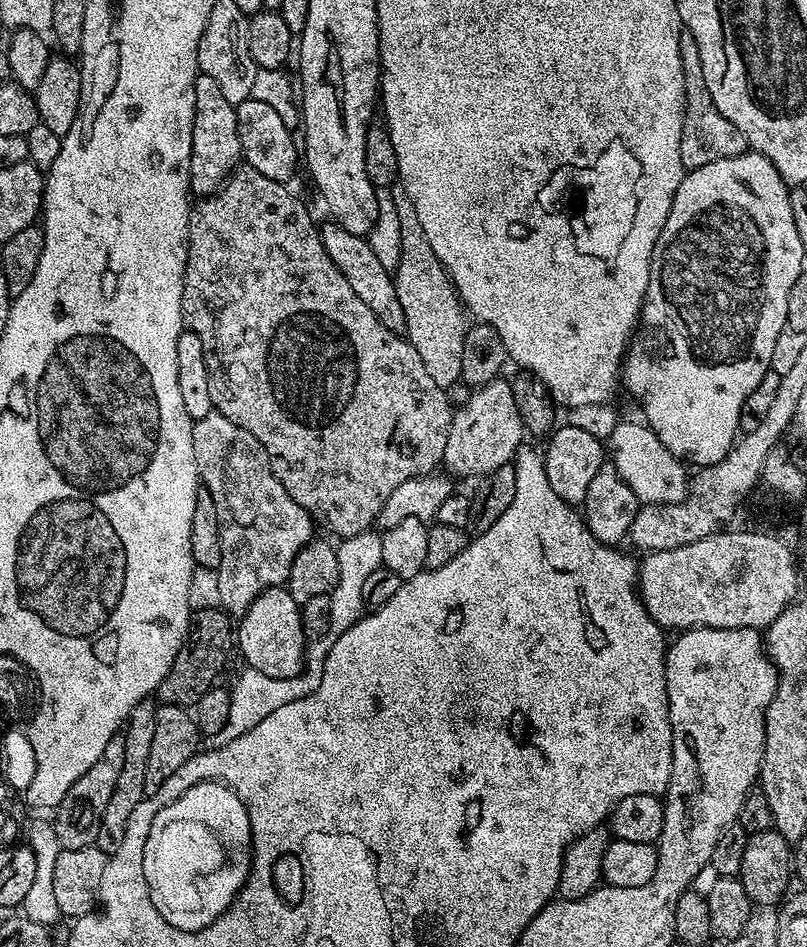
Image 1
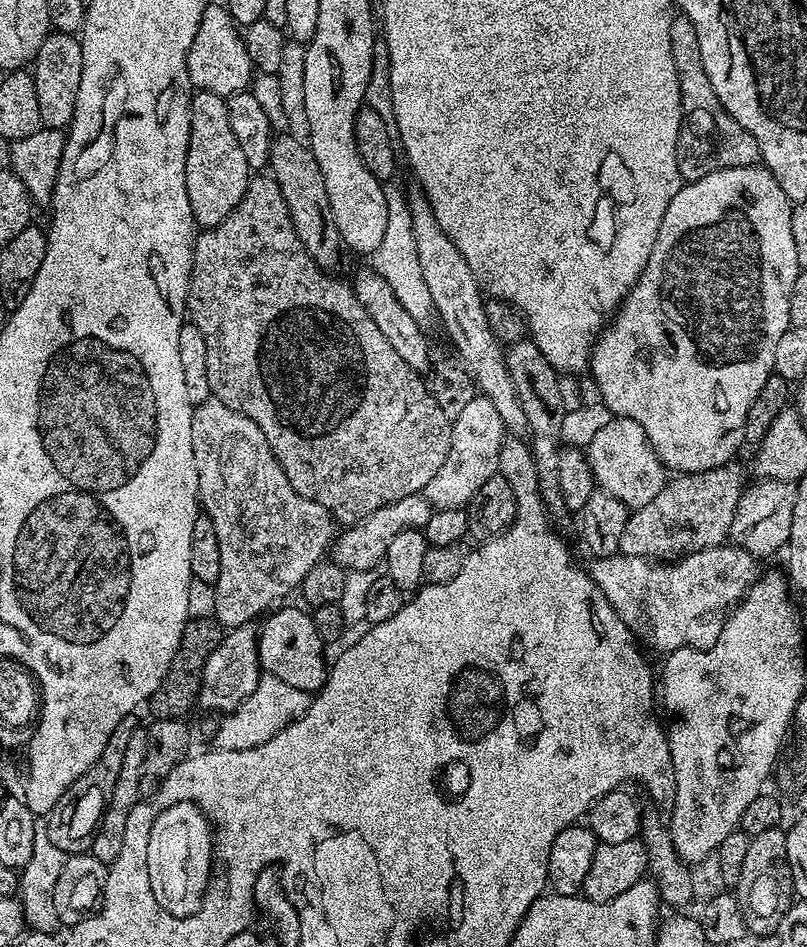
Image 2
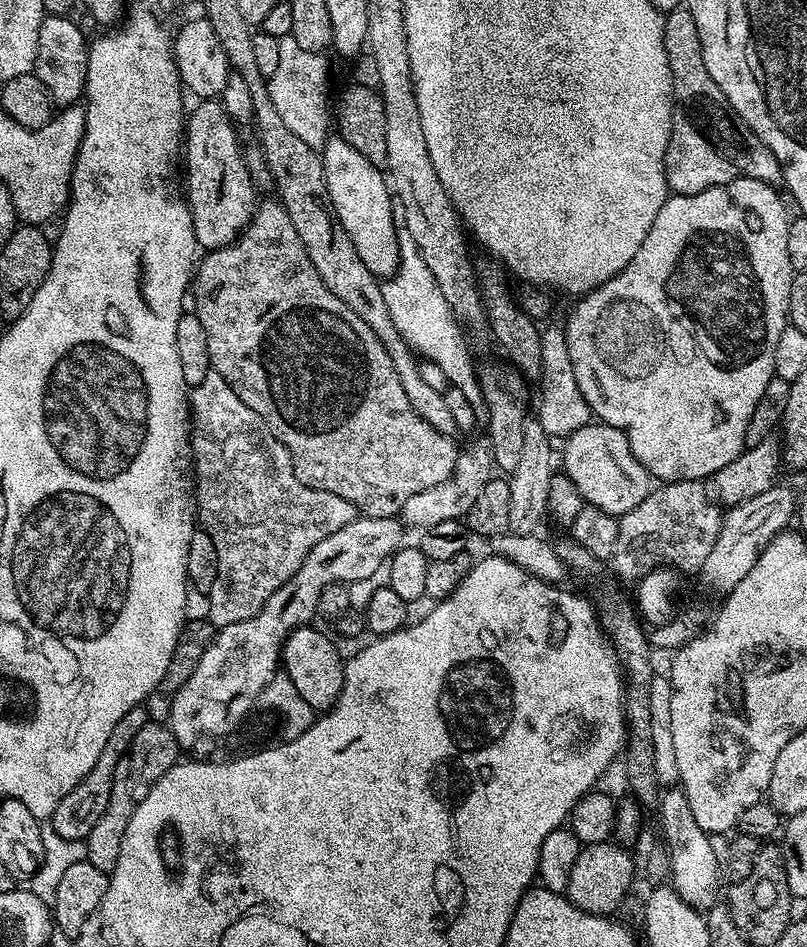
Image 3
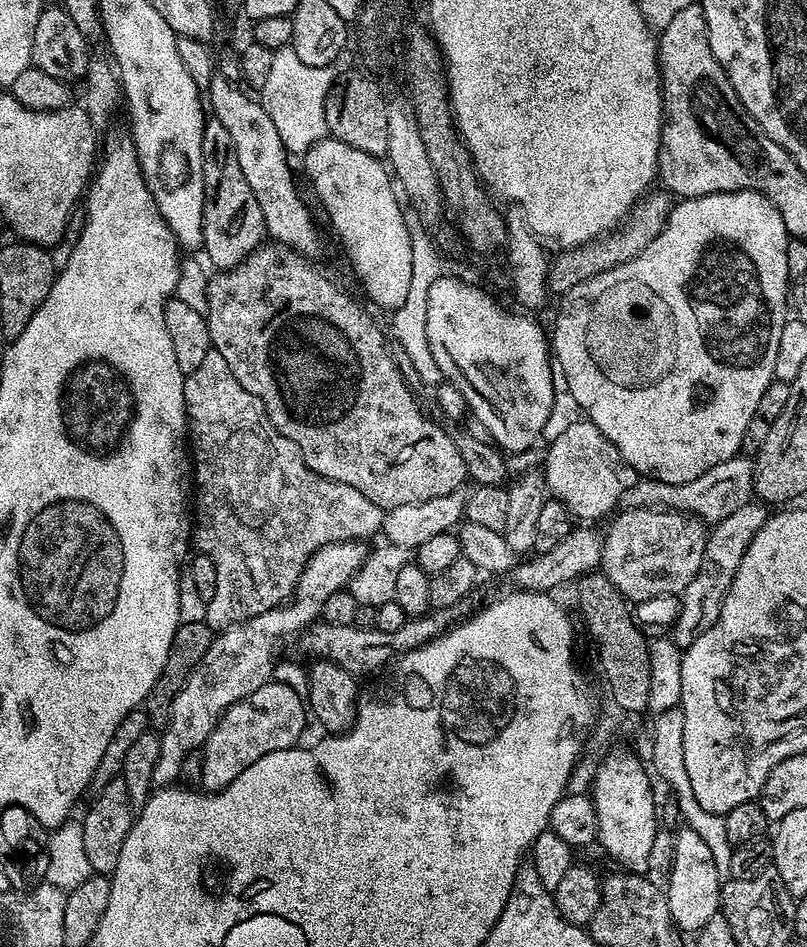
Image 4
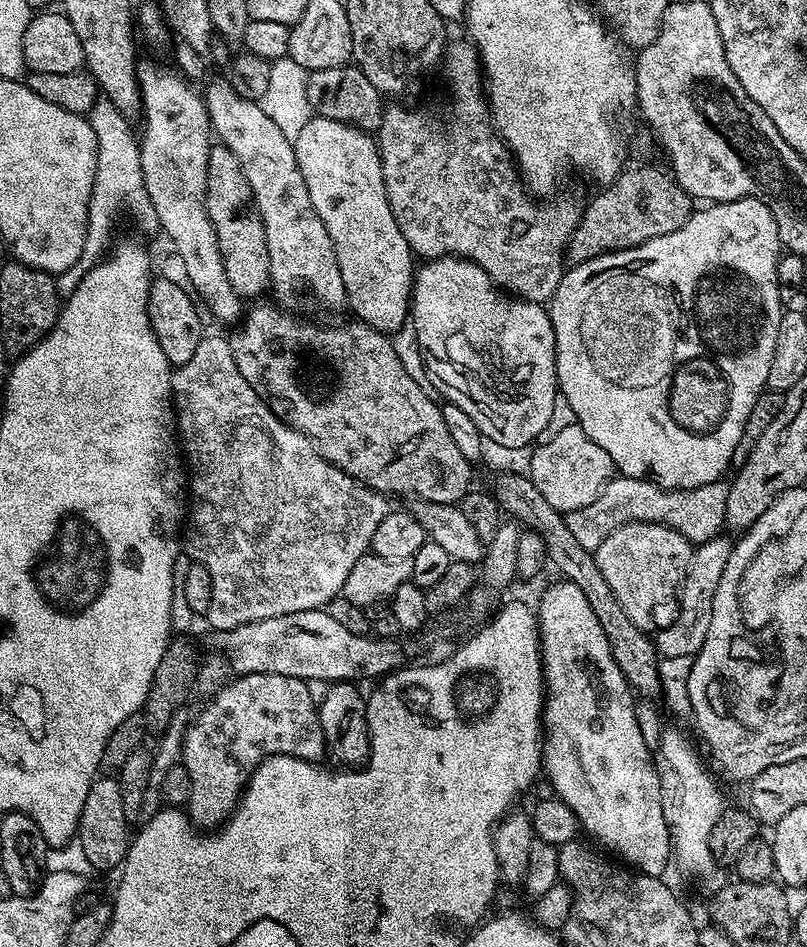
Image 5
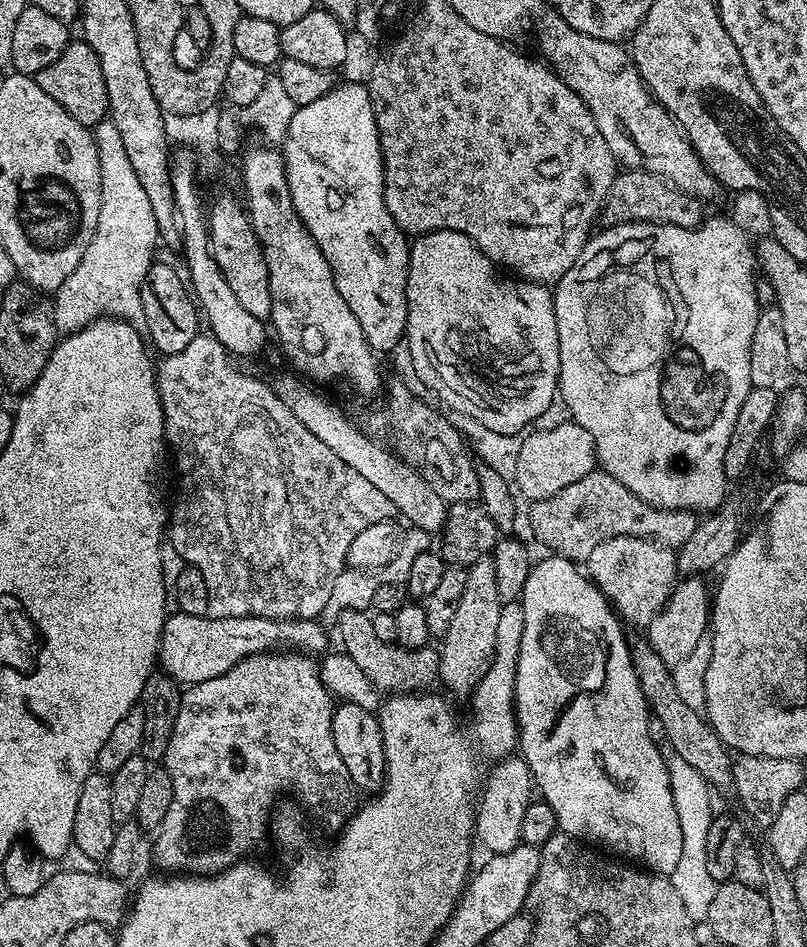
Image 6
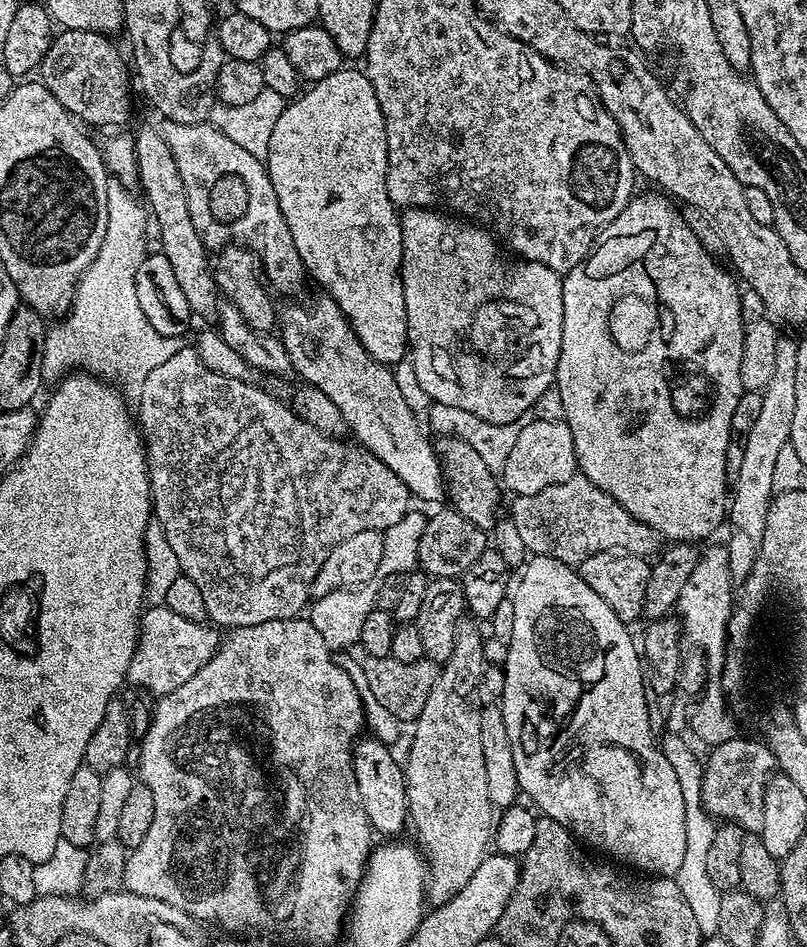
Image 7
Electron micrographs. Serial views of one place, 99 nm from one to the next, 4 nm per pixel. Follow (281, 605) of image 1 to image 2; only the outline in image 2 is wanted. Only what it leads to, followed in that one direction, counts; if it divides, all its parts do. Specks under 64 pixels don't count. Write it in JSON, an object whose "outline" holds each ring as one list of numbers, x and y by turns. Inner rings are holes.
{"outline":[[303,607,279,608,269,611,263,621,265,624,261,623,258,628,256,645,261,669,265,673,277,675,288,686,315,694,328,680,330,664,327,659,324,661,324,639,318,634,311,615]]}

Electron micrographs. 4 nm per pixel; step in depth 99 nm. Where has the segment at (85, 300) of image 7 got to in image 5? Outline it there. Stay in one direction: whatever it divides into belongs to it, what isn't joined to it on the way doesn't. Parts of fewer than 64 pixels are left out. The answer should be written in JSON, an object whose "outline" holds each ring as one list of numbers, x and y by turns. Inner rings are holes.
{"outline":[[105,98,97,99,92,111,87,113,88,120,96,135,96,173,94,186,88,203,88,229,82,246,82,254,72,268,59,273,56,290,57,293,67,294,73,292,84,273,88,272,109,251,108,239,112,236,112,219,120,208,120,203,128,203,128,212,132,220,144,232,156,232,159,229,158,214,154,214,154,202,146,194,146,186,142,178,142,158,140,157,140,141,137,133,132,132,133,124,129,117,124,116]]}

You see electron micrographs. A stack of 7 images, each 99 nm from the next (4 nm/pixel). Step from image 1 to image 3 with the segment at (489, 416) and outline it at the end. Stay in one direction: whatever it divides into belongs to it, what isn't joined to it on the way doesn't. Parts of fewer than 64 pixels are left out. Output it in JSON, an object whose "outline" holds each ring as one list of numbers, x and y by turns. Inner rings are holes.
{"outline":[[487,443,470,445,465,452,463,449,457,455,454,470,450,478,446,478,446,482,438,482,438,486,422,490,422,494,414,494,414,498,406,501,406,506,402,506,400,511,403,523,409,529,427,530,438,526,438,522,450,522,467,517,470,506,474,506,474,501,482,491,482,486,486,486,486,482,493,479,493,476,494,461,491,447]]}

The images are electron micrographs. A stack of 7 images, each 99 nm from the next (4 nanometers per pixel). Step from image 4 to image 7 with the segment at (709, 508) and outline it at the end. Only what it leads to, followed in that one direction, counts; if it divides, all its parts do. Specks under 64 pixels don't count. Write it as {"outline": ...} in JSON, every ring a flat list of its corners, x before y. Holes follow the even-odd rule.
{"outline":[[579,474,566,478,558,486,546,486,538,494,518,496,511,502,510,519,518,526,518,535,532,556,549,556,563,564,578,566,599,552,652,558,662,548,662,538,653,528,638,522,626,506]]}

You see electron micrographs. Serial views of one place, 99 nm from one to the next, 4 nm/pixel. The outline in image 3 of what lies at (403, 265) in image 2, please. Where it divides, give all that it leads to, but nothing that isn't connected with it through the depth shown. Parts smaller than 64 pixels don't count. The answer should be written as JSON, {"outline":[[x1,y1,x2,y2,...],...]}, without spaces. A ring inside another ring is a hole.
{"outline":[[400,196,392,197,392,213,396,223,400,261,395,274,387,277,380,285,382,298,386,298,386,310,390,310,390,319,394,321,394,326,398,326,398,334,402,334,402,338,417,357,434,362,434,366,440,367,442,374,446,374,449,385,462,390,473,404,474,410,478,414,483,413,486,408,484,389,478,383,477,369,472,369,472,352,468,349,467,338,464,337,465,329,452,315,450,306,446,306,446,298,442,298,442,290,438,290,434,274,430,274,426,262,422,262,422,254,418,254,418,245,404,225,406,210]]}

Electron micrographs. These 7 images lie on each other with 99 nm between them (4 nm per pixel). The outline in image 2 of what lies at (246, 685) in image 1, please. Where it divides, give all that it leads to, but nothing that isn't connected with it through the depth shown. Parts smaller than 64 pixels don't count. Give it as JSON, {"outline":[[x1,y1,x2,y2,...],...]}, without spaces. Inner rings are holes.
{"outline":[[261,673,260,682,255,687,254,694,242,702,242,706,236,708,232,713,225,713,221,717,218,732,212,741,215,749,222,750,244,750,252,749,269,741,274,734,280,732,296,721,309,709,312,704,311,695,302,690,297,690,286,685,277,675,272,673]]}

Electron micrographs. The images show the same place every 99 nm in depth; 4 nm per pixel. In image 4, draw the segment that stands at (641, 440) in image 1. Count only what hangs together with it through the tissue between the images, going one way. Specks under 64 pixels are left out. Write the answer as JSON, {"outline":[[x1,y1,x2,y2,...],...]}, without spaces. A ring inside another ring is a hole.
{"outline":[[581,418,567,427,546,449,548,457,544,460,542,471,547,491,555,499,561,500,569,513,580,522,596,522,592,520,598,520,604,515,607,517,638,479,638,473,625,464,620,451,587,418]]}

